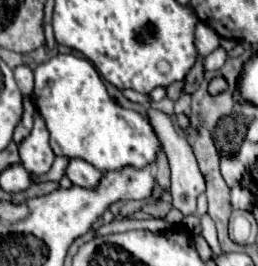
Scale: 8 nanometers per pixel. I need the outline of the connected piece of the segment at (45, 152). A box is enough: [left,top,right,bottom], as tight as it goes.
[18,115,56,175]

